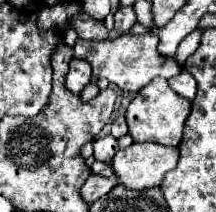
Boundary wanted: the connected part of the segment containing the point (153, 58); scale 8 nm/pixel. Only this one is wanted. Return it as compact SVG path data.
M146 32L140 36L122 34L116 40L78 40L74 46L74 58L88 60L92 64L92 72L96 78L108 78L124 92L140 92L156 76L168 80L182 72L182 66L176 62L176 58L164 58L158 52L158 36L154 32Z

